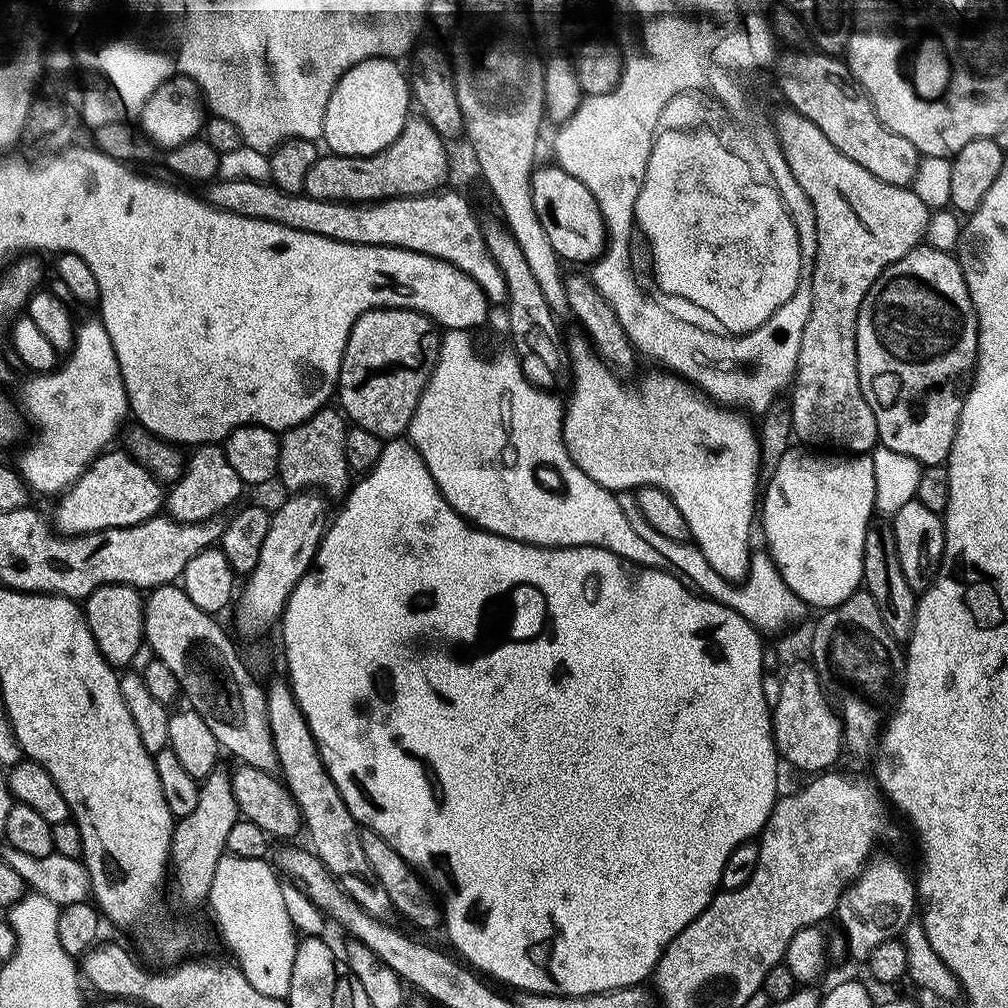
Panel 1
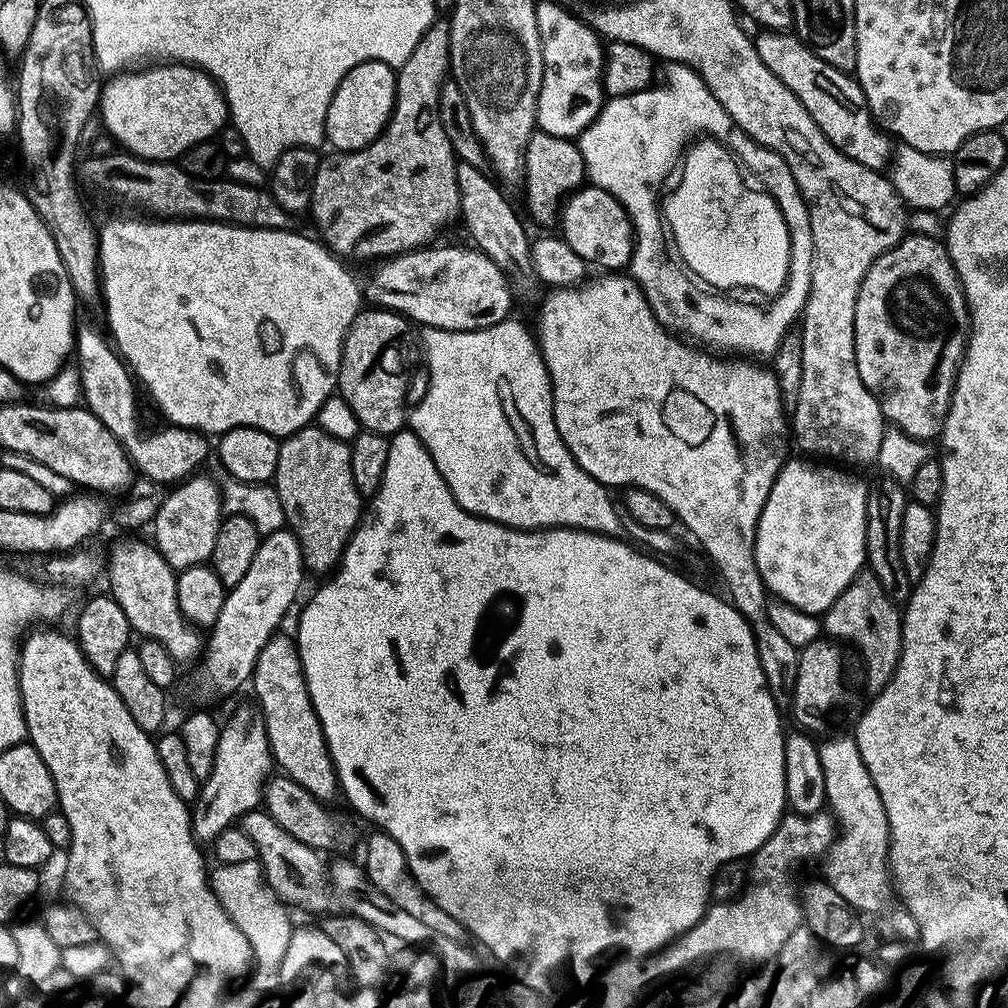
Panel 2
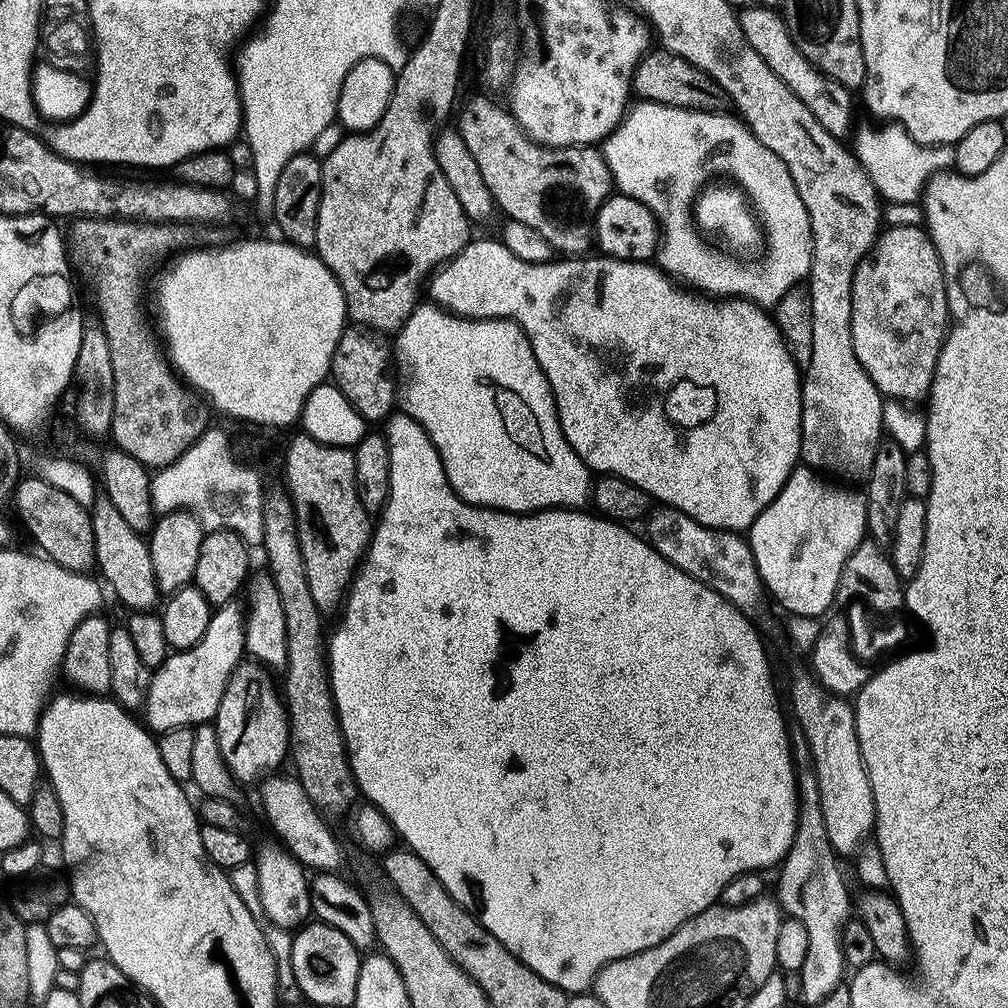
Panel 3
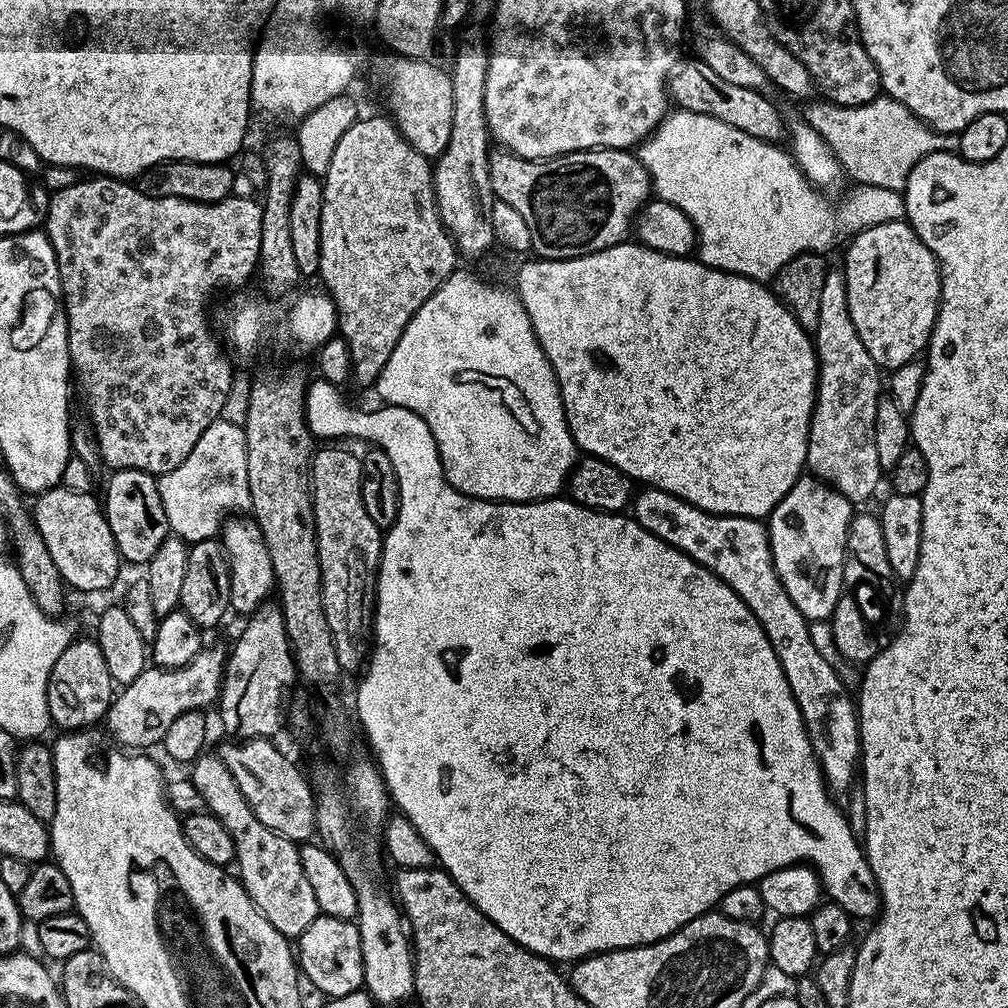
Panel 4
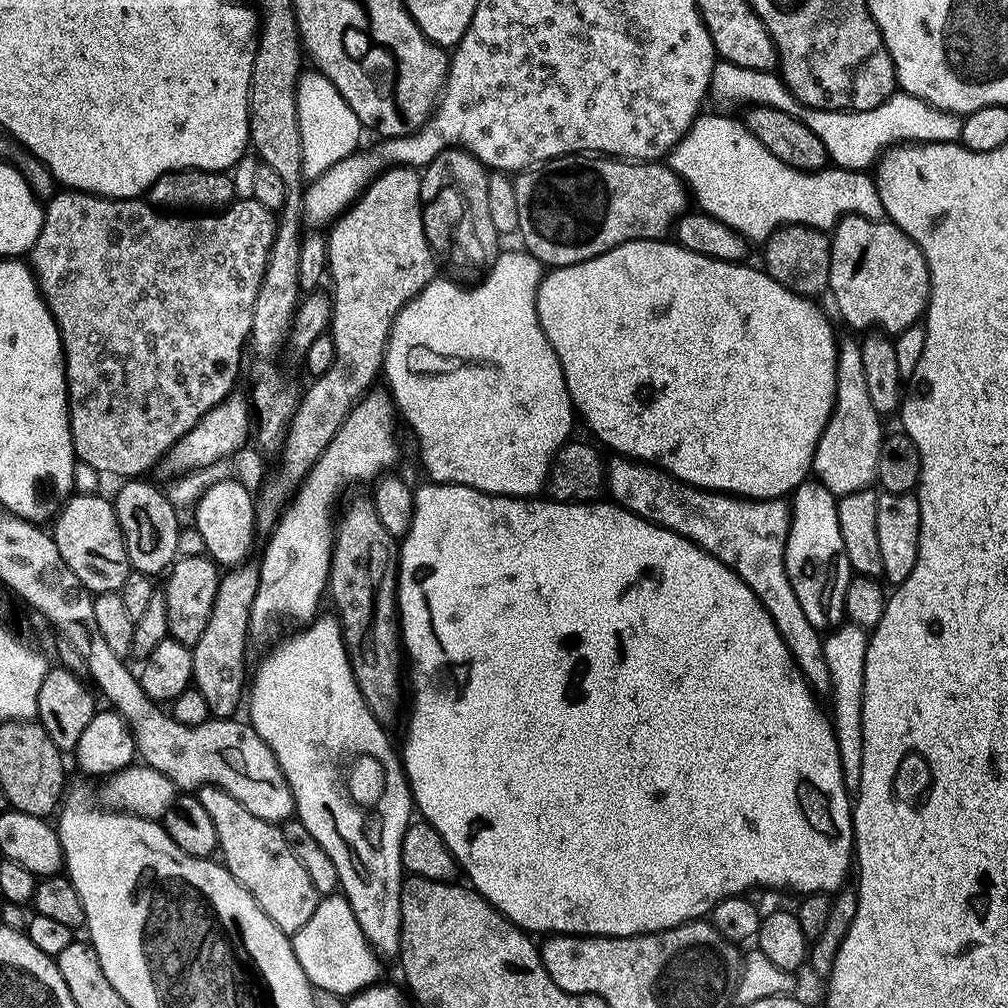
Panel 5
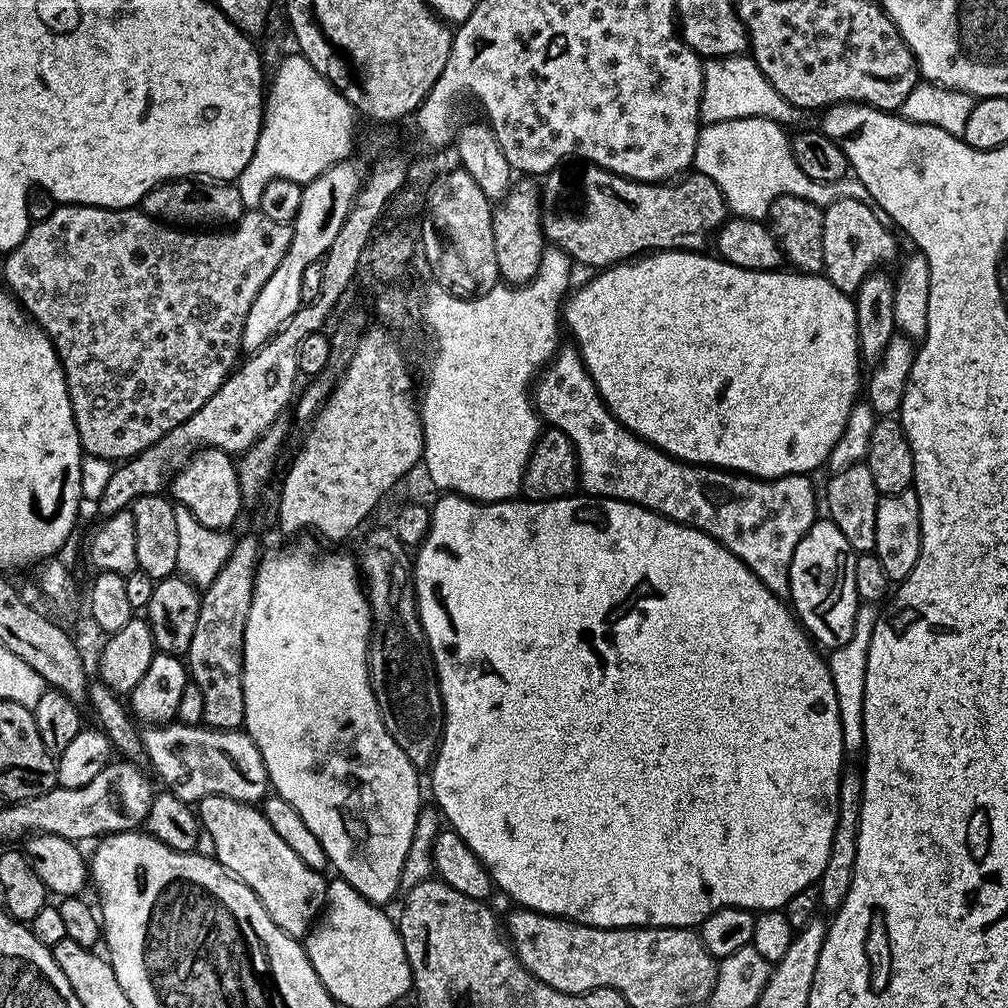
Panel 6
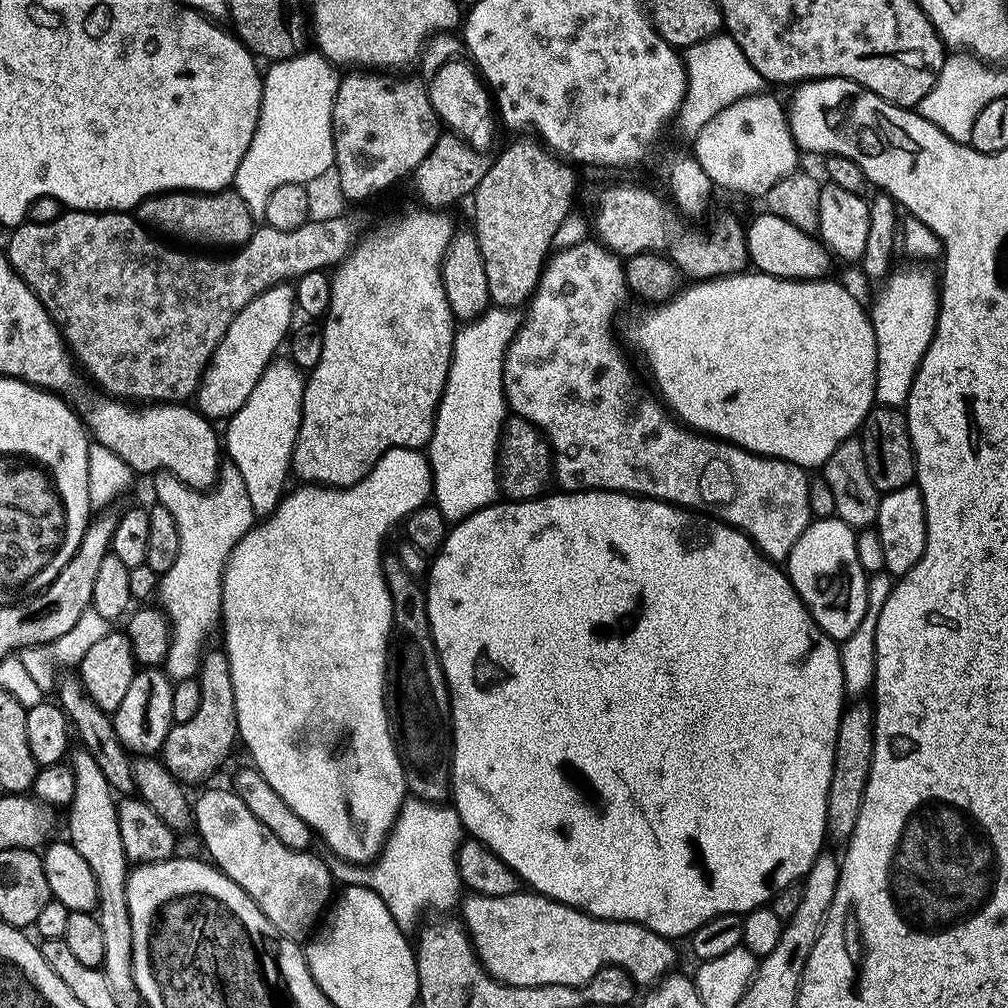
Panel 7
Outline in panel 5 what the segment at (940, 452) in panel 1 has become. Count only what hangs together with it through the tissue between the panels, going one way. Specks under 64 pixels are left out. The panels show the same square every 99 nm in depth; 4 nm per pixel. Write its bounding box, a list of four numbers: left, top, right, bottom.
[828,214,930,328]

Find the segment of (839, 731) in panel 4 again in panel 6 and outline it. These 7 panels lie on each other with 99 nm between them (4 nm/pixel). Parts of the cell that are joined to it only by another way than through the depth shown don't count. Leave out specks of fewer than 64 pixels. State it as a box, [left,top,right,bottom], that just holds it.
[534,347,818,597]

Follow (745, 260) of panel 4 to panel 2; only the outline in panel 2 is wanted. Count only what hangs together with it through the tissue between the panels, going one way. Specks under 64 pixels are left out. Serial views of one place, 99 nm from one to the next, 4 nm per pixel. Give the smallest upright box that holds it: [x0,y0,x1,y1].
[578,62,814,358]

